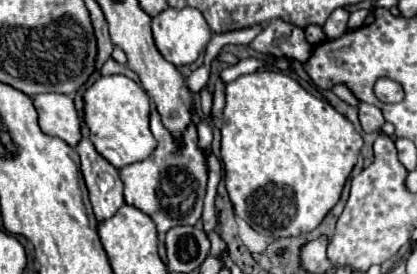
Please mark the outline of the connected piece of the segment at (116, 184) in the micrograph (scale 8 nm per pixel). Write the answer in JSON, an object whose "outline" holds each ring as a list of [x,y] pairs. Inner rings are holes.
{"outline":[[[83,126],[83,140],[77,144],[77,154],[81,158],[81,172],[89,188],[89,198],[97,222],[105,222],[125,204],[123,182],[113,164],[109,164],[89,142],[87,128]]]}

